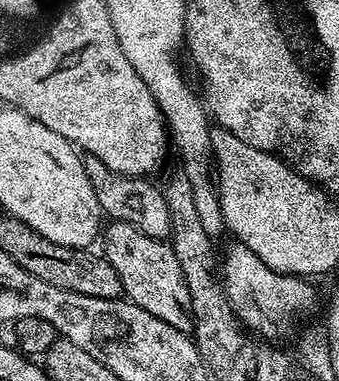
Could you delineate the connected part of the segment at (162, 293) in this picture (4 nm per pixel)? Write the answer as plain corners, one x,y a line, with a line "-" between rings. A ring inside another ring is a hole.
109,221
102,230
102,242
104,238
103,257
118,272
121,291
126,295
127,301
133,302
138,308
150,312
150,316
158,316
158,320
166,320
174,328
185,332
193,329
192,301
190,300
190,288
186,286
186,280
182,274
182,264
178,264
178,256
172,250
167,241
146,236
140,230
136,230
125,222

